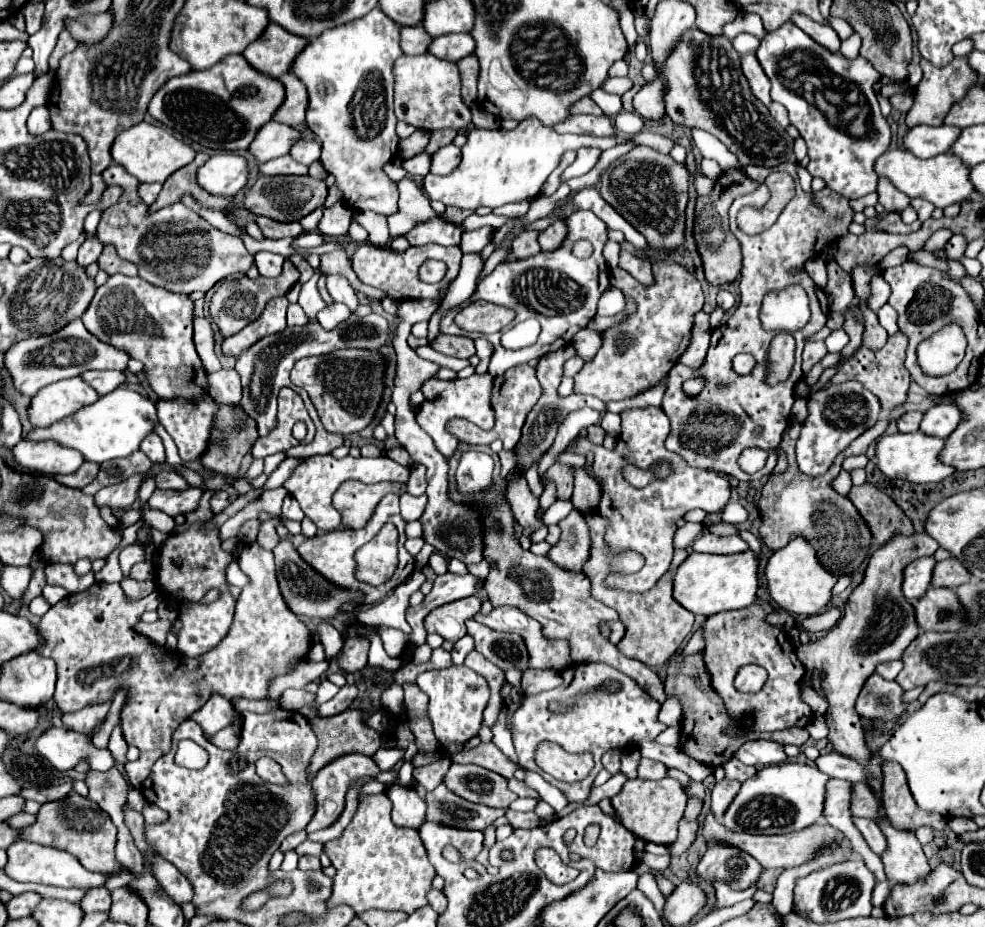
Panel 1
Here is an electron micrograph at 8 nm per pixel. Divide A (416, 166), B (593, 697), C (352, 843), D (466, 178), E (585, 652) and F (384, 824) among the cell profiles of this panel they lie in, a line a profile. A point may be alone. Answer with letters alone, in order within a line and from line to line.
A
B
C F
D
E

